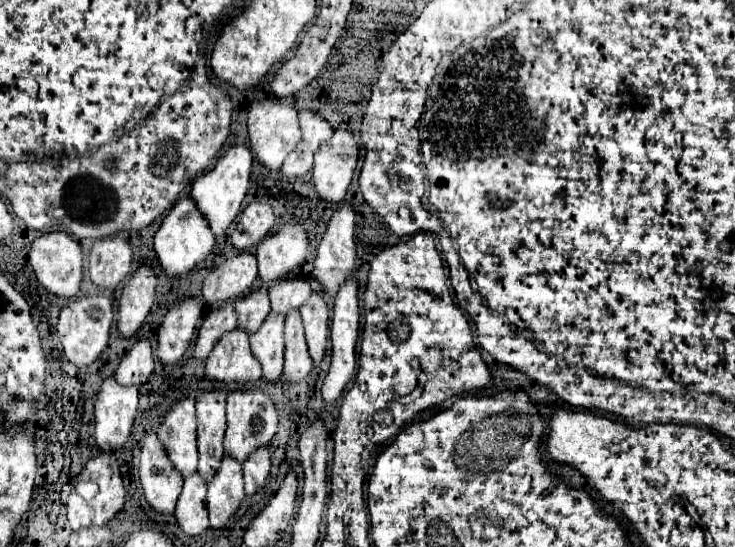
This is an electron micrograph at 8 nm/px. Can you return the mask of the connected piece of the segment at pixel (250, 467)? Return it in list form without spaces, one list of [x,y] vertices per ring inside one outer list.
[[[257,449],[249,455],[249,459],[243,463],[243,475],[245,475],[245,495],[253,497],[257,491],[261,491],[269,479],[271,473],[271,461],[267,449]]]

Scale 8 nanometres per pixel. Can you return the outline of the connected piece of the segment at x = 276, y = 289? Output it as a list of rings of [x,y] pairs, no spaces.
[[[293,279],[293,281],[281,281],[269,287],[269,299],[271,299],[271,311],[287,315],[289,311],[299,311],[303,303],[309,299],[311,287],[305,279]]]

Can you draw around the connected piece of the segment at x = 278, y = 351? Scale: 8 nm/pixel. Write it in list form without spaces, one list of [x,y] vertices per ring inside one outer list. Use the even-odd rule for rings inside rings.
[[[269,313],[259,331],[251,335],[251,353],[263,367],[267,381],[277,381],[283,373],[283,315]]]

